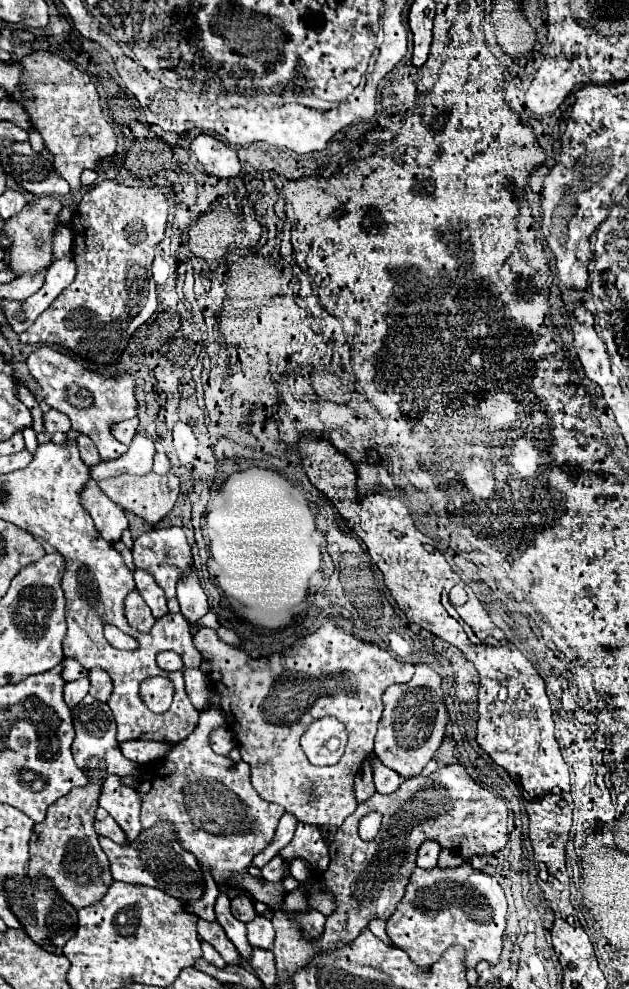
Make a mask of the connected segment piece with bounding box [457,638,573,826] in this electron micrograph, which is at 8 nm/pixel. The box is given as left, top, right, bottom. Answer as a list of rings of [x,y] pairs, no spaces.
[[[469,638],[467,640],[463,640],[463,644],[459,644],[457,646],[473,664],[475,664],[475,668],[477,668],[477,672],[479,672],[479,678],[481,678],[481,688],[479,688],[479,722],[477,722],[477,742],[481,744],[481,748],[493,758],[493,762],[497,762],[499,766],[503,766],[507,772],[509,772],[509,776],[515,780],[515,782],[519,782],[525,790],[527,790],[528,795],[533,800],[537,800],[537,798],[541,798],[541,796],[549,795],[551,798],[556,798],[556,796],[552,796],[551,790],[553,788],[561,788],[562,793],[560,797],[562,800],[565,800],[569,806],[571,806],[571,826],[573,826],[573,798],[571,798],[571,772],[569,772],[569,768],[567,768],[567,764],[565,764],[565,760],[563,760],[563,756],[561,756],[561,750],[559,750],[559,744],[557,744],[557,740],[555,740],[555,712],[553,712],[553,706],[551,706],[551,700],[547,698],[547,692],[545,692],[545,682],[543,682],[543,678],[537,674],[537,670],[533,668],[533,664],[513,646],[513,644],[499,644],[499,646],[489,646],[489,644],[483,644],[483,642],[477,642],[477,644],[473,644]]]

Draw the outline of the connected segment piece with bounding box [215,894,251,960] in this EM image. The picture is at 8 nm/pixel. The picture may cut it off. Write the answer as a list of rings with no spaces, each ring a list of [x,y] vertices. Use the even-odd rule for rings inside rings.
[[[225,894],[217,896],[215,902],[215,914],[217,914],[217,922],[223,926],[225,934],[229,936],[229,940],[235,944],[235,948],[239,950],[239,954],[247,960],[247,956],[251,956],[251,944],[247,942],[247,932],[245,932],[245,924],[239,922],[231,910],[229,910],[229,898]]]

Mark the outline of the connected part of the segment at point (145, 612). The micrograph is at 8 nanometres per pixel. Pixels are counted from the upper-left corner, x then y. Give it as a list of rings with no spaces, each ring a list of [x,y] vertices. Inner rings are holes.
[[[133,590],[127,596],[127,600],[125,600],[125,616],[127,616],[131,628],[135,628],[139,632],[149,632],[153,622],[155,622],[153,614],[151,614],[149,606],[145,604],[143,596],[139,594],[139,590]]]

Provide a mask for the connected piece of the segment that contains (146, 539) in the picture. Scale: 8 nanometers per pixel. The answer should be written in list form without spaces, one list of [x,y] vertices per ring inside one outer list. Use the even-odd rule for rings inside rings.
[[[177,526],[157,528],[157,530],[141,534],[133,544],[133,560],[135,560],[137,568],[141,568],[145,572],[151,572],[151,576],[155,578],[159,588],[165,592],[167,600],[175,596],[175,586],[177,586],[179,578],[185,576],[187,572],[193,572],[191,546],[189,546],[183,530],[177,528]]]

